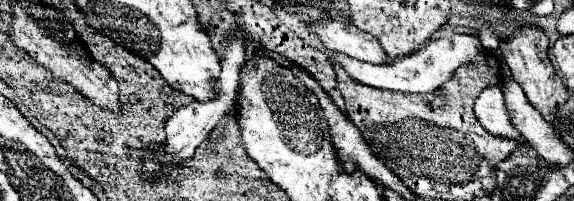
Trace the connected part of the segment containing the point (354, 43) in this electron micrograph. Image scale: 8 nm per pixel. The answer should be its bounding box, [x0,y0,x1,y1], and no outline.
[308,17,388,63]

